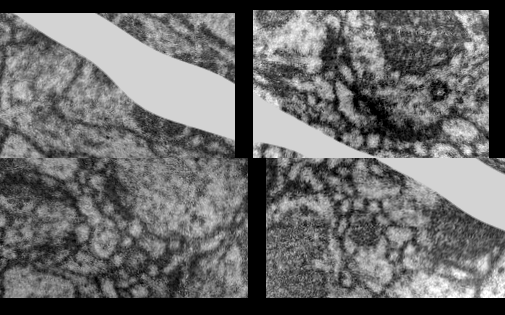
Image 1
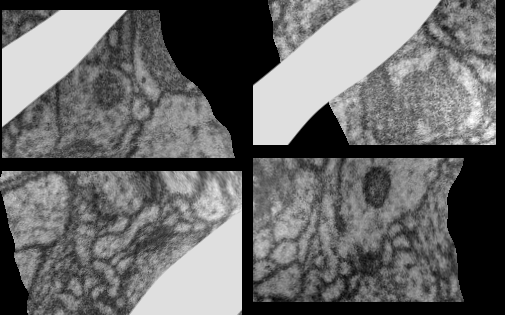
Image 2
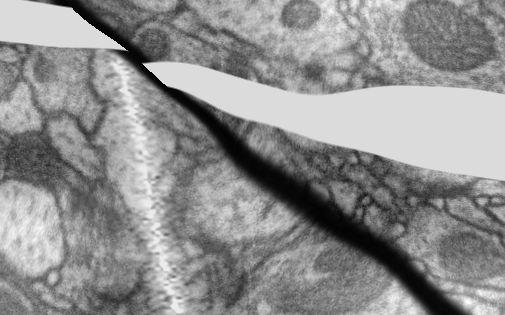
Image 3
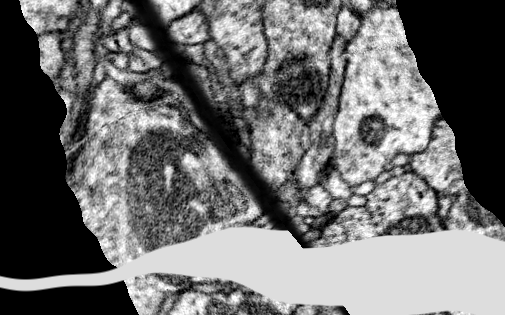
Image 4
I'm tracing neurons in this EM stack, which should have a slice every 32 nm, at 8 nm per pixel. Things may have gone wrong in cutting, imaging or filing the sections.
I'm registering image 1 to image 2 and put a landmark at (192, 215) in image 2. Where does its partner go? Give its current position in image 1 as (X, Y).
(97, 163)

